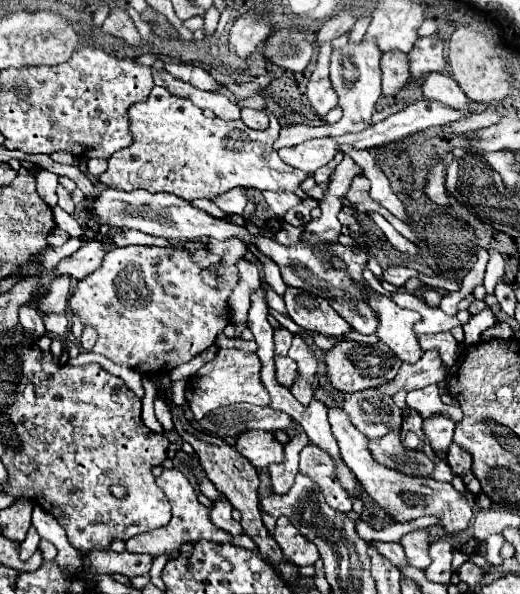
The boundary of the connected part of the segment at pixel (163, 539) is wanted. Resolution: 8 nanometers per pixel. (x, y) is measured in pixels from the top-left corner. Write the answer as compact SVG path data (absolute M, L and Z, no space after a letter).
M176 468L172 470L164 470L158 478L156 478L156 484L164 490L170 506L172 506L172 520L158 528L158 530L150 530L146 534L138 534L138 536L132 536L128 542L126 542L126 550L128 552L138 552L138 554L150 554L152 558L158 558L158 556L176 556L182 548L182 544L186 542L198 542L198 540L210 540L210 542L218 542L218 544L224 544L224 542L232 542L230 540L230 534L228 532L222 532L222 528L214 528L210 516L208 516L208 508L196 498L196 490L194 486L190 484L190 480Z

